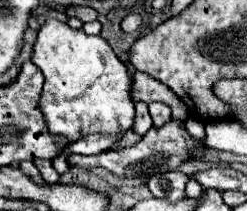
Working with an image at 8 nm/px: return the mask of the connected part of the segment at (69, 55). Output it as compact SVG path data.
M47 19L37 31L31 61L45 75L41 109L47 119L49 131L53 135L65 135L71 141L77 141L91 133L113 135L113 133L125 133L131 129L133 113L135 113L135 105L129 97L131 77L127 75L127 67L117 59L117 55L113 53L113 49L101 35L87 35L83 33L83 29L71 29L67 23L59 19Z

